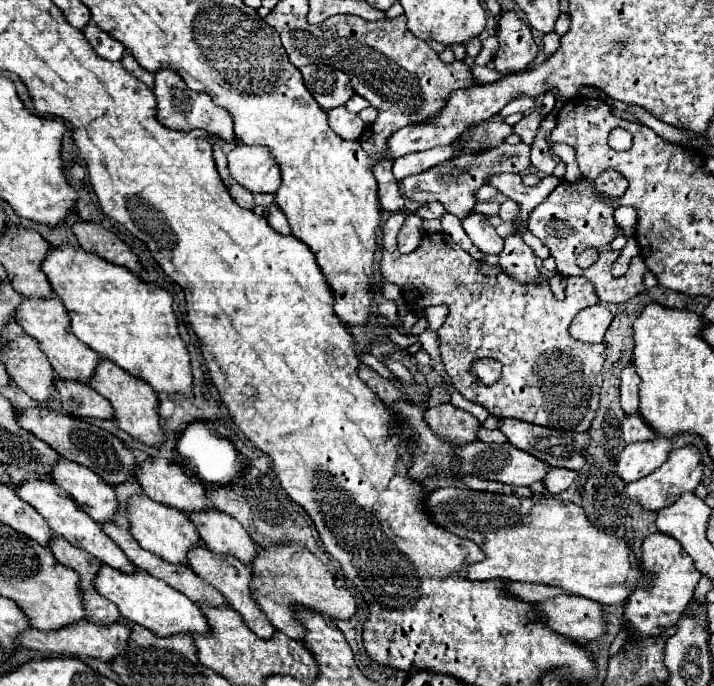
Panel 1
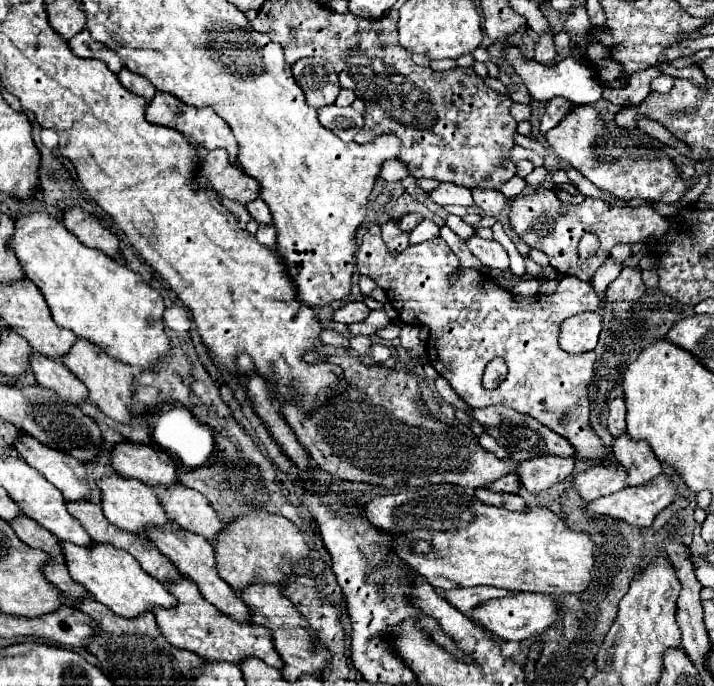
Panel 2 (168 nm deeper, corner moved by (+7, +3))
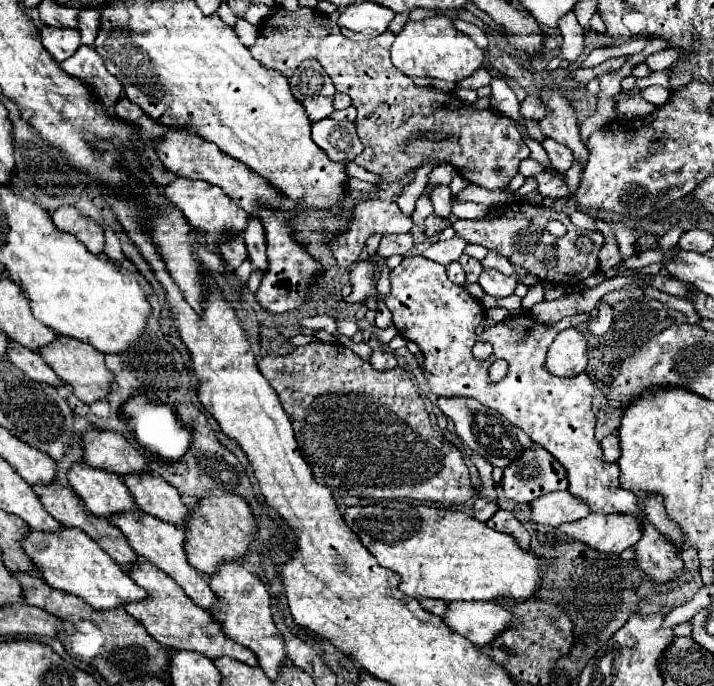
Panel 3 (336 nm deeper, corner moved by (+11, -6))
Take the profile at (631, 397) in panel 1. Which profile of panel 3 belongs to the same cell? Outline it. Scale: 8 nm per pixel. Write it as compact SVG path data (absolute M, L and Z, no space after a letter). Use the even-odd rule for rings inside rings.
M616 433L606 435L602 441L602 451L604 451L604 461L616 461L620 457L620 439Z

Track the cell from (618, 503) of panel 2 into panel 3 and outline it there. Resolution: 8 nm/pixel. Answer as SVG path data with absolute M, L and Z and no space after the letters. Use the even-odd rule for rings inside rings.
M588 515L576 523L560 525L560 531L604 553L622 553L632 547L640 531L640 515Z

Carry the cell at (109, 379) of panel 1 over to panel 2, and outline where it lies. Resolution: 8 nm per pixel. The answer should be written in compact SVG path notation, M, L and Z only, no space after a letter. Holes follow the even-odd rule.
M78 338L74 342L74 346L60 358L60 362L64 362L70 368L70 372L74 372L76 378L80 378L86 384L88 398L108 418L112 418L116 422L124 422L124 424L132 422L132 414L128 410L130 408L130 400L132 400L132 392L134 392L134 386L132 386L134 384L132 366L116 362L114 358L108 358L108 354L100 346L84 340L84 338Z

